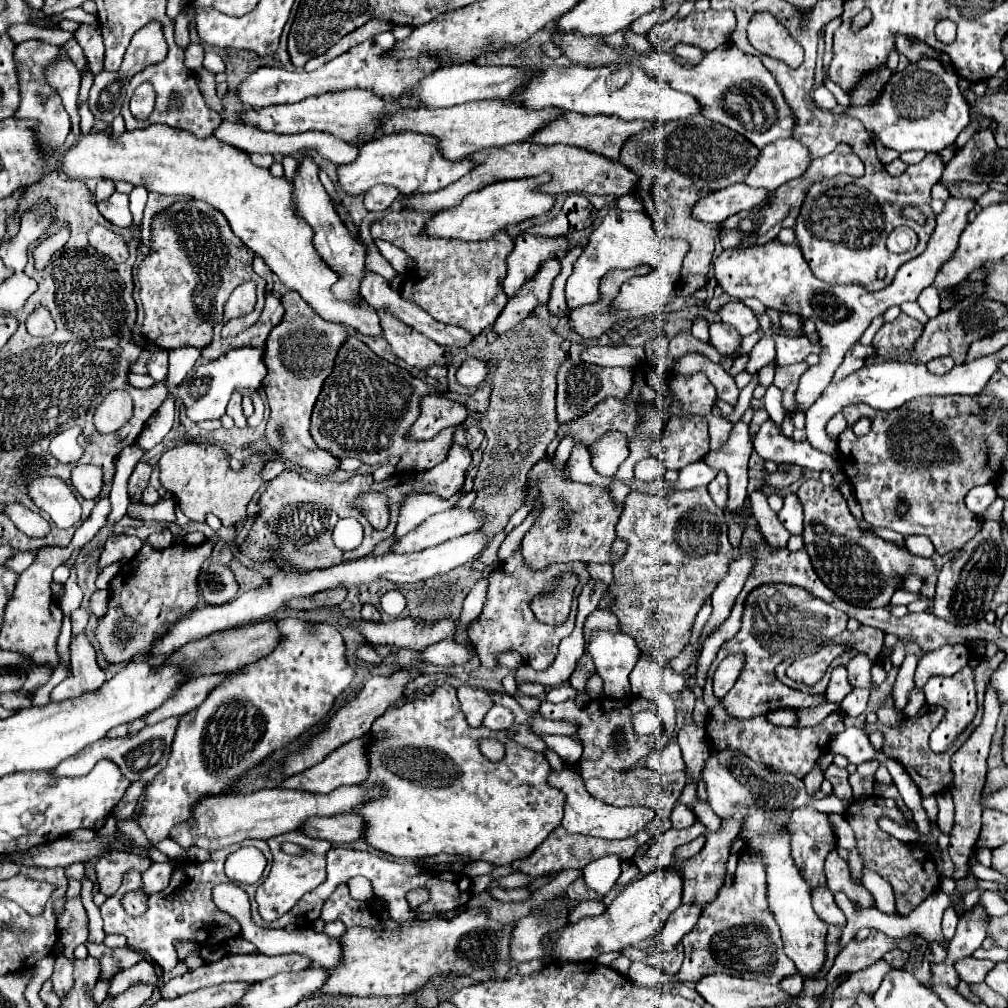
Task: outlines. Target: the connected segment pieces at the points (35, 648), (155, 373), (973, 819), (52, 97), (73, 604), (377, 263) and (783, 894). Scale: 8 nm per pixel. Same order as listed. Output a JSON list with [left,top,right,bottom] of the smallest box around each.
[[1,499,111,667],[147,349,167,381],[949,689,1001,879],[13,39,87,149],[59,567,83,615],[365,245,397,281],[701,749,827,977]]

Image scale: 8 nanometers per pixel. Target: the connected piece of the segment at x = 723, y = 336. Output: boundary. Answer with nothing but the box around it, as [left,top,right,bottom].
[709,323,741,355]

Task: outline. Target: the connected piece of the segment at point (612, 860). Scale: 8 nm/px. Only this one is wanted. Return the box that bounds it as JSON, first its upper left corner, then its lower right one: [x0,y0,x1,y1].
[583,855,621,897]

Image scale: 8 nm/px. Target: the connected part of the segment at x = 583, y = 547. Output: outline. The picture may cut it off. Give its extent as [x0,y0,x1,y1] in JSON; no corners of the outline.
[521,459,621,569]

